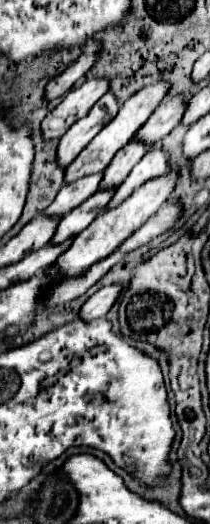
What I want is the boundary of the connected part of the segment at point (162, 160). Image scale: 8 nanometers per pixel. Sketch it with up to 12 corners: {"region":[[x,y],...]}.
{"region":[[148,152],[118,186],[108,208],[116,208],[144,182],[166,174],[168,152]]}

